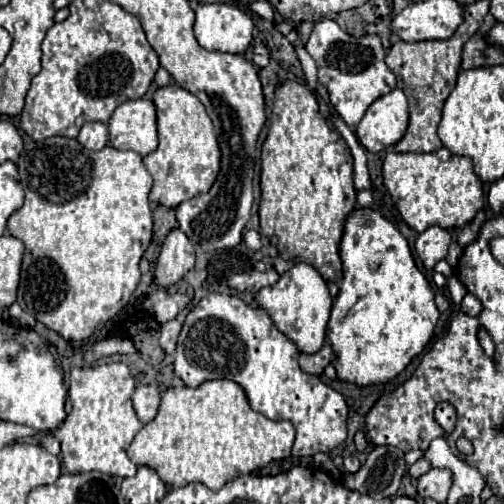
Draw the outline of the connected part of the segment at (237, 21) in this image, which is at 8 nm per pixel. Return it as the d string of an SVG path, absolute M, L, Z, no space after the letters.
M202 4L196 8L194 34L202 48L244 54L252 44L254 24L248 14L230 4Z

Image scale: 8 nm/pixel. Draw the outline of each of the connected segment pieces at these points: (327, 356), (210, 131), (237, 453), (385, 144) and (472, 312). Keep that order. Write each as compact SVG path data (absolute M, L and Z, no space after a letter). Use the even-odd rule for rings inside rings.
M324 344L320 352L316 354L300 354L300 368L306 372L306 374L314 374L314 376L320 376L324 372L324 368L334 362L334 350L330 344Z
M172 82L158 88L152 102L156 106L158 148L142 160L154 178L150 200L168 208L176 208L180 202L210 190L220 170L220 148L212 120L194 94Z
M210 380L198 388L168 388L158 416L134 436L128 458L136 466L154 468L162 482L172 488L202 482L210 490L220 490L236 476L288 458L292 442L294 426L290 422L268 420L254 412L236 382Z
M396 88L370 104L364 118L356 126L358 142L368 152L382 152L394 146L408 128L408 100Z
M468 292L461 302L461 311L466 312L468 316L478 316L480 310L482 310L480 300L478 300L474 294Z

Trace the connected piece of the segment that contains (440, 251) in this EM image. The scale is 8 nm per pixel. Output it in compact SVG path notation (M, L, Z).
M430 226L428 230L424 230L418 236L418 240L416 240L416 252L418 252L420 260L424 262L424 266L428 270L434 268L438 260L446 258L450 242L452 242L450 232L446 228L440 228L440 226Z

